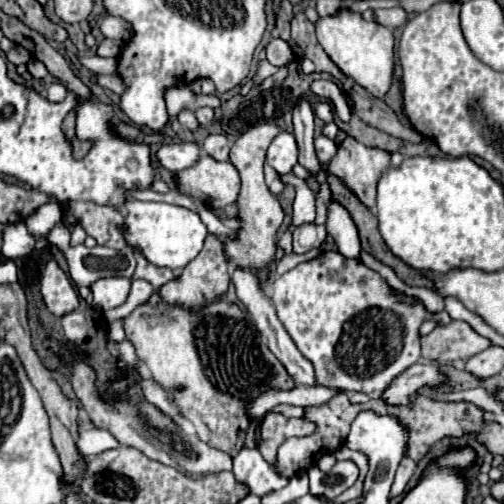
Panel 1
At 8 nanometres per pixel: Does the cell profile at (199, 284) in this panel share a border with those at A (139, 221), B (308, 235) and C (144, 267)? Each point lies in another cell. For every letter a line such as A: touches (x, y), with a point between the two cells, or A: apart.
A: touches (196, 255)
B: apart
C: touches (168, 281)

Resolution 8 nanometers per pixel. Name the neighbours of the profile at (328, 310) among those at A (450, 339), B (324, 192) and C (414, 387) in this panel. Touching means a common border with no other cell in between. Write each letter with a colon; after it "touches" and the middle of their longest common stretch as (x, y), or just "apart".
A: touches (420, 349)
B: apart
C: touches (399, 374)

